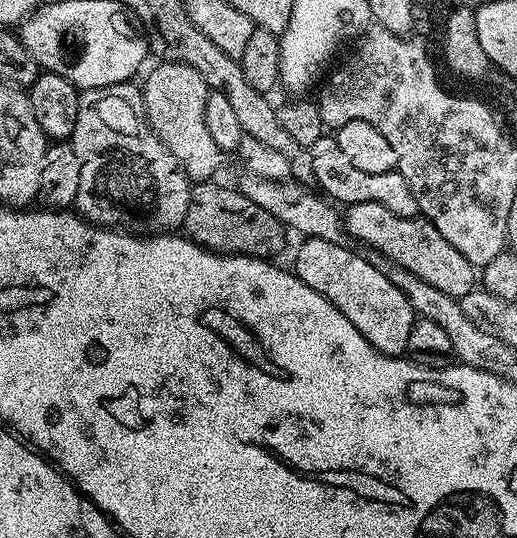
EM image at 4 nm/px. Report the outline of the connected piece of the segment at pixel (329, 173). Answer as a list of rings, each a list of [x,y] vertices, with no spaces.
[[[324,133],[315,143],[309,144],[308,152],[310,165],[314,174],[314,183],[335,204],[349,205],[358,202],[376,202],[384,205],[384,209],[396,213],[400,217],[415,218],[419,214],[418,202],[404,177],[398,170],[385,171],[384,173],[364,173],[364,169],[356,169],[344,153],[340,153],[337,138]]]

